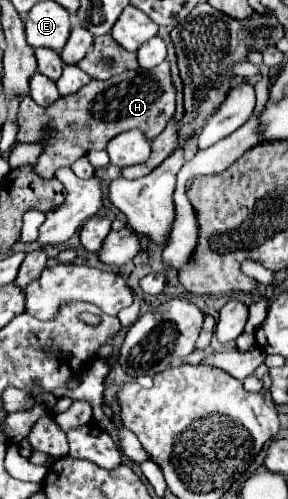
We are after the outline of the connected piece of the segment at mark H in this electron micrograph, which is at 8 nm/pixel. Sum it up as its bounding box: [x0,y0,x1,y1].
[18,61,176,177]

